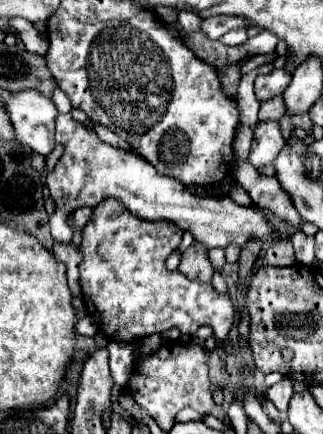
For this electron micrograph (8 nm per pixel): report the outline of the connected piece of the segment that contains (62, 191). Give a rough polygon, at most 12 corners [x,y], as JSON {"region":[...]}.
{"region":[[71,113],[47,177],[51,235],[67,215],[119,199],[213,247],[285,239],[257,207],[197,197],[137,153],[103,143]]}

